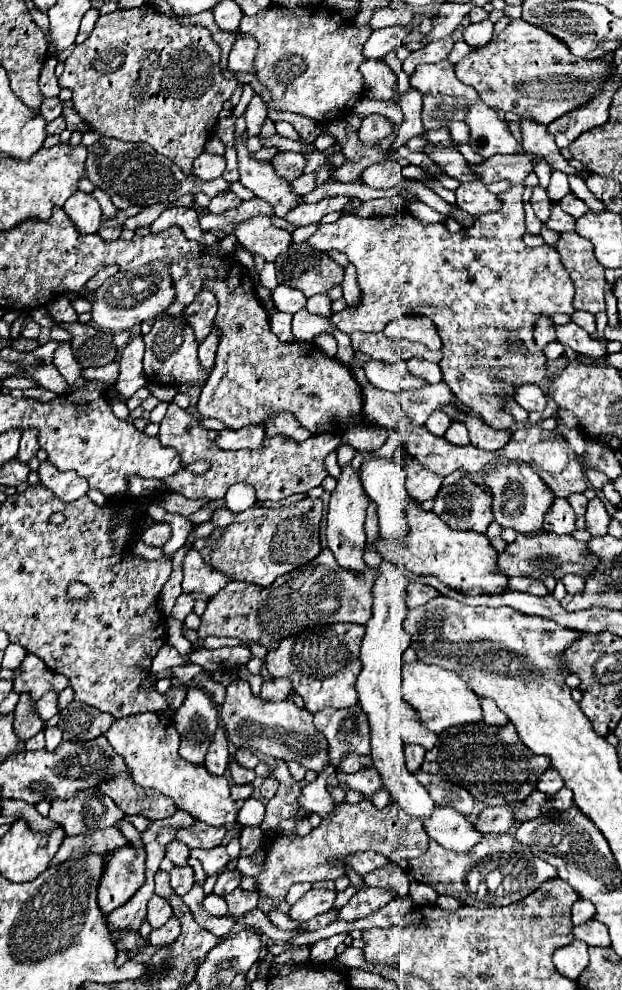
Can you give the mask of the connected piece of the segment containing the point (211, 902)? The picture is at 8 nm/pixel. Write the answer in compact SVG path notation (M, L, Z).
M215 894L205 896L201 906L203 906L203 910L207 910L207 912L213 914L213 916L227 916L227 914L229 914L229 912L227 912L227 904L223 902L223 898L221 898L221 896L215 896Z

